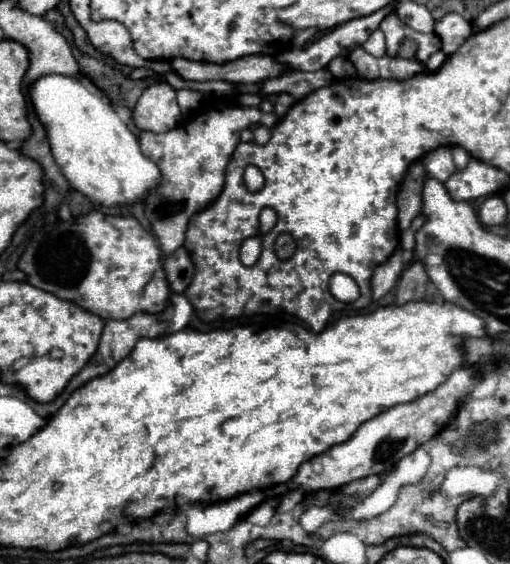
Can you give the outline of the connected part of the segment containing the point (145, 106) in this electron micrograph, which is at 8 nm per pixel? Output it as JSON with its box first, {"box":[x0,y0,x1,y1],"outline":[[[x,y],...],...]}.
{"box":[133,82,181,132],"outline":[[[161,82],[149,86],[133,108],[133,122],[139,130],[147,132],[167,132],[177,128],[181,110],[175,100],[175,90]]]}

